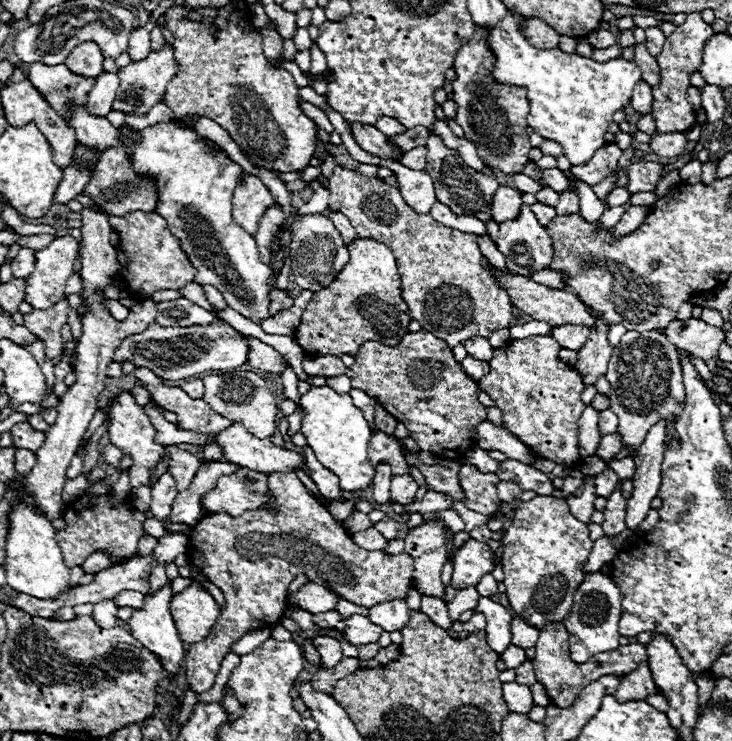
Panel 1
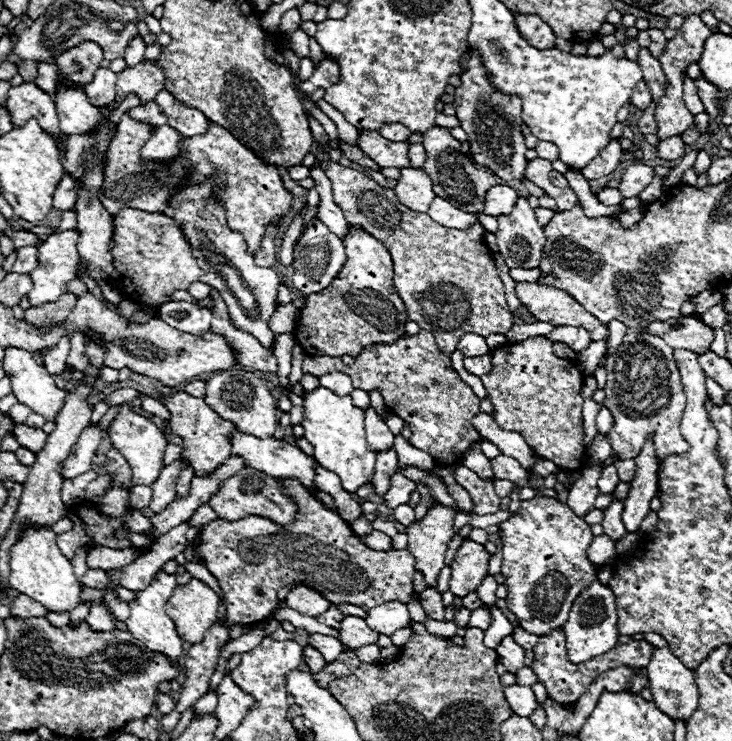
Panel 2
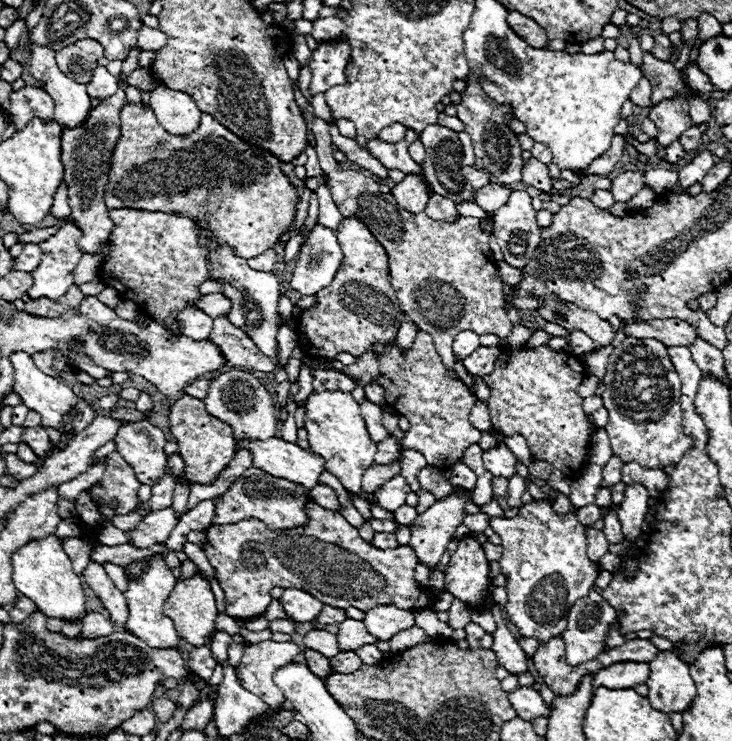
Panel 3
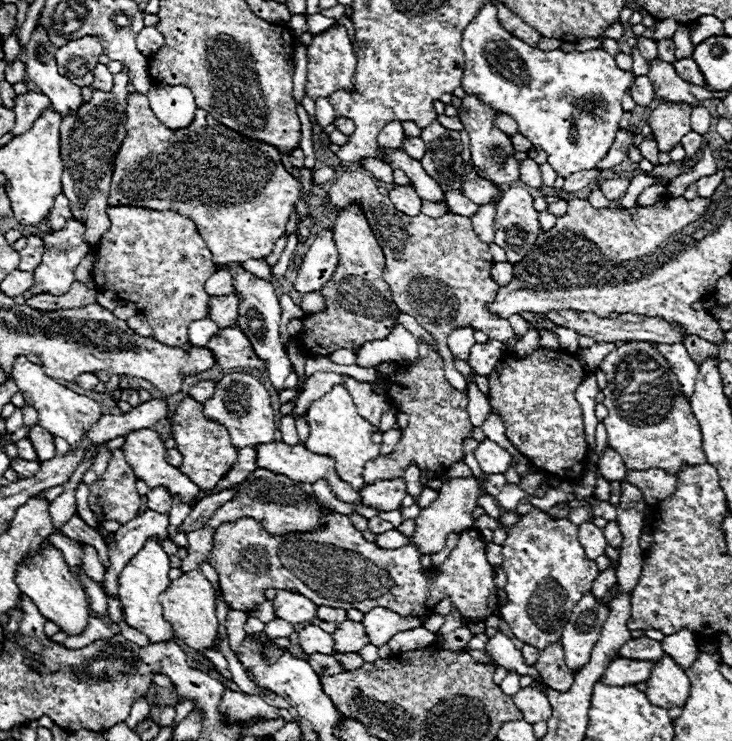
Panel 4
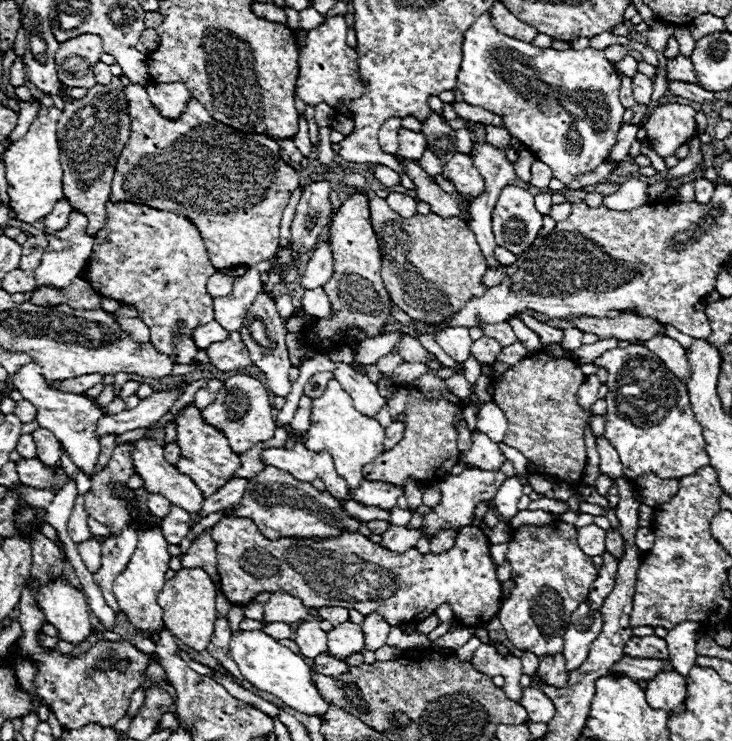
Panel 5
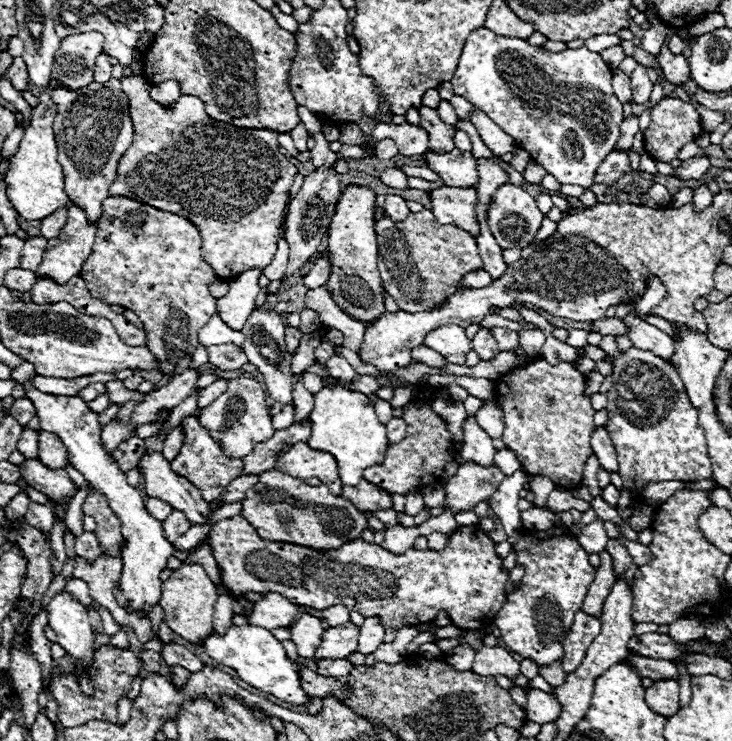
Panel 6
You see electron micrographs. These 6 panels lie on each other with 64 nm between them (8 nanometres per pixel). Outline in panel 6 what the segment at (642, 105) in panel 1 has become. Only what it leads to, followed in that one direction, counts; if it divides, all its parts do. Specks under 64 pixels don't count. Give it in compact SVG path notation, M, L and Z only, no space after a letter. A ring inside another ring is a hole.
M636 64L634 72L630 74L630 86L632 86L632 100L634 100L634 104L644 104L644 102L650 100L652 82L648 78L646 66Z

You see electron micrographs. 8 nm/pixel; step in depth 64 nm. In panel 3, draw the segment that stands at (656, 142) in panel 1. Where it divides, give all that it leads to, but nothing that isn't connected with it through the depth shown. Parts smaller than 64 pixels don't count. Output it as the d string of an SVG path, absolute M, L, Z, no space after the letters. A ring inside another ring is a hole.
M676 140L676 142L672 142L668 148L666 148L666 160L668 162L678 162L678 160L682 160L686 156L686 152L684 152L684 148L682 148L682 144Z

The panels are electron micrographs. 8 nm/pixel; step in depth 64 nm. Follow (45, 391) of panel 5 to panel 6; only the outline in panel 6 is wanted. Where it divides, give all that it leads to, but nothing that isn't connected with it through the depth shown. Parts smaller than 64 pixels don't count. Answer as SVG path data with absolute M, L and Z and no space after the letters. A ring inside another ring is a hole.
M22 362L12 370L12 378L24 386L26 398L30 398L36 406L36 416L40 420L40 430L56 434L68 454L70 454L70 464L86 478L86 482L100 494L106 496L110 510L120 518L122 524L122 540L126 540L126 546L122 548L122 578L118 582L118 602L128 604L132 610L146 608L146 612L160 600L160 572L166 568L168 556L172 556L174 548L172 544L164 538L162 522L154 520L148 510L144 508L144 500L140 492L126 482L126 474L118 468L114 462L112 454L106 452L100 440L100 424L98 424L98 414L92 414L88 410L88 404L76 396L54 396L54 394L44 394L36 390L30 384L30 378L34 376L34 366L30 362Z

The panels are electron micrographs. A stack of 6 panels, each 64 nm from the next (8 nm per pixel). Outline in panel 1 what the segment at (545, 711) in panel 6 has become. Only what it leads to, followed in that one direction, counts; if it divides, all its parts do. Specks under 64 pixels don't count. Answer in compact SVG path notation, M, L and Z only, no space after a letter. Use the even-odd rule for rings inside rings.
M508 682L508 684L502 684L502 694L504 694L504 700L508 704L510 710L518 710L518 714L528 714L532 708L534 708L534 698L532 698L532 692L528 686L524 684L518 684L518 682Z

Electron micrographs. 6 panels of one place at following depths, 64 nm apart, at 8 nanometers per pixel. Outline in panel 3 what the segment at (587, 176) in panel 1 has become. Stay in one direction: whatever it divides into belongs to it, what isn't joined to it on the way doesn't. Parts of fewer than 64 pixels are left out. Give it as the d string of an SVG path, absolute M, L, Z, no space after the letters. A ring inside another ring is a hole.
M616 134L616 138L612 140L612 146L606 150L606 154L602 154L600 158L596 158L586 172L588 172L588 174L600 174L600 176L612 172L614 166L620 162L624 148L626 148L626 138Z

